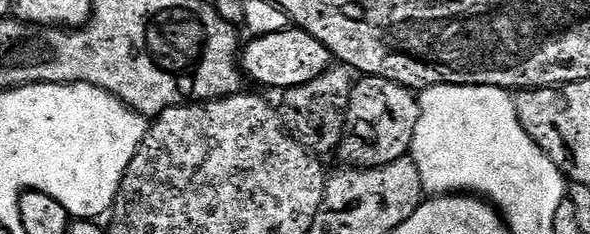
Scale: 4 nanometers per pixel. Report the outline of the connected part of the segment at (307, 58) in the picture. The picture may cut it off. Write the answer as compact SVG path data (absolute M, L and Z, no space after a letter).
M289 26L282 32L264 34L251 40L247 48L245 45L241 49L240 67L249 79L251 76L256 83L263 84L266 88L295 88L312 82L312 78L320 78L320 74L330 71L332 67L332 57L328 49L302 28Z

